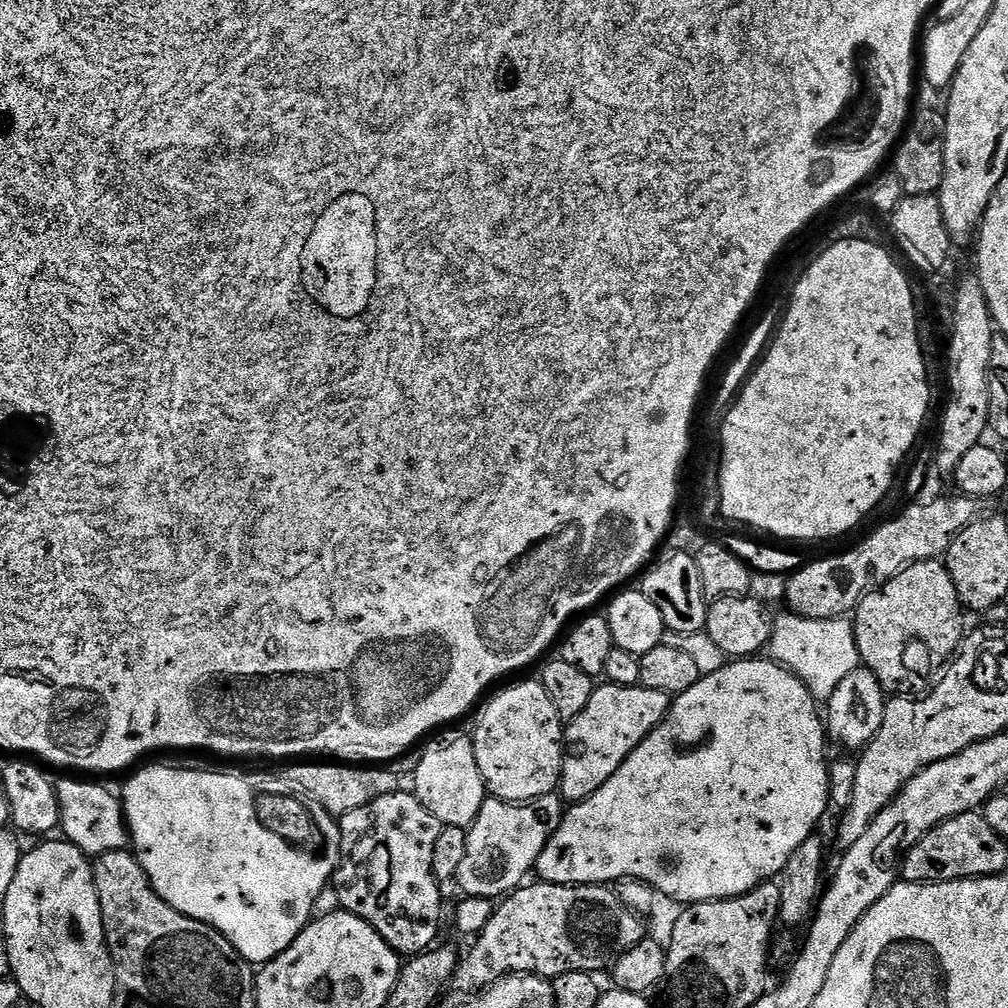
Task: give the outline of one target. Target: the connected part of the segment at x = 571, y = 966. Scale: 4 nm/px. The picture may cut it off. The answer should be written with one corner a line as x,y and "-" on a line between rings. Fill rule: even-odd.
525,883
495,905
490,922
486,922
480,935
471,941
472,949
459,957
450,985
453,993
479,994
504,976
555,978
567,972
600,974
603,968
604,971
611,969
626,950
638,946
645,939
645,921
631,912
611,887
603,884
532,883

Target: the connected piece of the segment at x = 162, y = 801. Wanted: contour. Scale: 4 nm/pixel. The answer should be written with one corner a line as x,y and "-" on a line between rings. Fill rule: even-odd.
156,764
153,768
144,768
141,772
133,771
132,777
128,780
128,785
122,791
122,803
124,805
124,820
128,824
128,834
130,837
131,847
134,849
134,855
142,870
147,874
149,882
152,883
152,889
160,895
168,905
174,910
178,910
182,914
186,914
190,918
194,918
198,922
202,922
206,926
210,926
214,930
218,930
230,942
230,946
234,946
234,950
238,950
238,954
243,960
248,961
253,966
263,966
270,960
275,960
278,954
282,954
294,942
294,938
298,938
298,934
308,925
309,920
313,919
312,907
314,906
314,898
318,898
318,894
322,894
322,890
329,887
330,881
335,877
336,868
340,865
340,825
334,822
333,817
327,812
316,806
309,806
299,795
292,794
289,800
284,800
281,804
276,804
272,808
272,820
276,823
276,832
260,817
260,808
256,805
256,788
244,776
231,776
228,772
199,772
196,768
167,768
164,764

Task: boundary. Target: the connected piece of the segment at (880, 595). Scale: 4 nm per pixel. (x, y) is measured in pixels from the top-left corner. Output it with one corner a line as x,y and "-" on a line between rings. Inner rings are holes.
934,559
911,564
890,582
869,592
856,608
854,627
863,667
869,668
876,675
885,693
927,693
930,688
928,679
936,671
939,673
957,655
966,635
964,615
966,612
960,603
958,590
948,573
947,563

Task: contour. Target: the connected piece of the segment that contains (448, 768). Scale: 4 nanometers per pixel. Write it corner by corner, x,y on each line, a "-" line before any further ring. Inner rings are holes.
467,735
423,749
414,783
414,795
420,799
422,806
438,818
440,825
449,828
471,828
486,799
482,770
478,770
478,758
474,758
474,746

